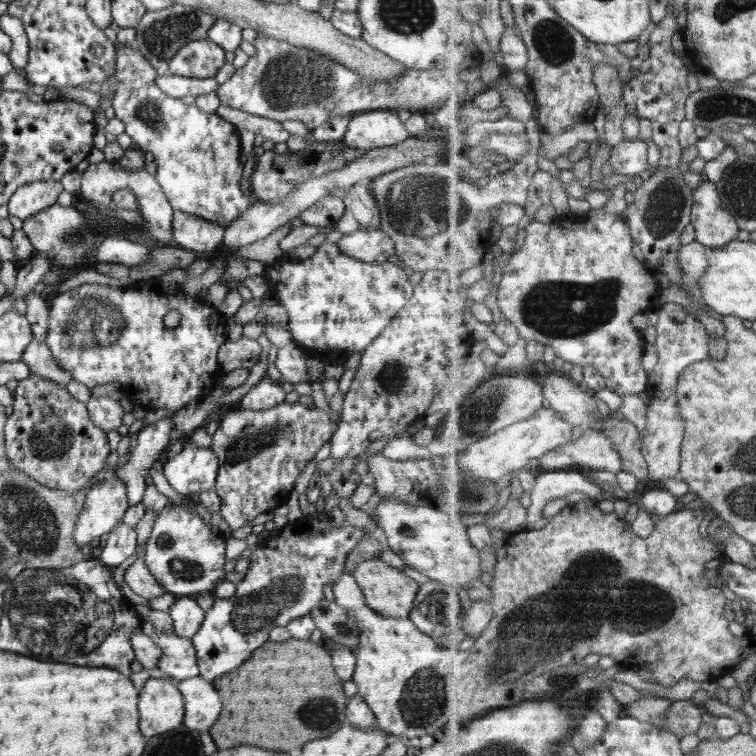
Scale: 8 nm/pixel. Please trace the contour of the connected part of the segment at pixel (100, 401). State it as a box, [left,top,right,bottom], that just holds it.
[86,397,126,433]

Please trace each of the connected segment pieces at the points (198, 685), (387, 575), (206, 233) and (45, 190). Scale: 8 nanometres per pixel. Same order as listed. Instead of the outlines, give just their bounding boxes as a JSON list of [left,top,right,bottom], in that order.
[[176,675,222,734],[351,558,419,618],[173,211,225,252],[8,181,63,221]]

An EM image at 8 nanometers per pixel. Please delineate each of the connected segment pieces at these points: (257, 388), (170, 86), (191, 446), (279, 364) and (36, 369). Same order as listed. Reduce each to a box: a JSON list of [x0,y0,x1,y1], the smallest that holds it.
[[240,377,291,410],[156,74,219,99],[161,441,218,496],[276,340,310,384],[21,340,71,385]]

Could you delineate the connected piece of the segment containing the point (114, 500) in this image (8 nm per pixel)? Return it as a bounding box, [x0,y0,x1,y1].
[73,473,128,547]

